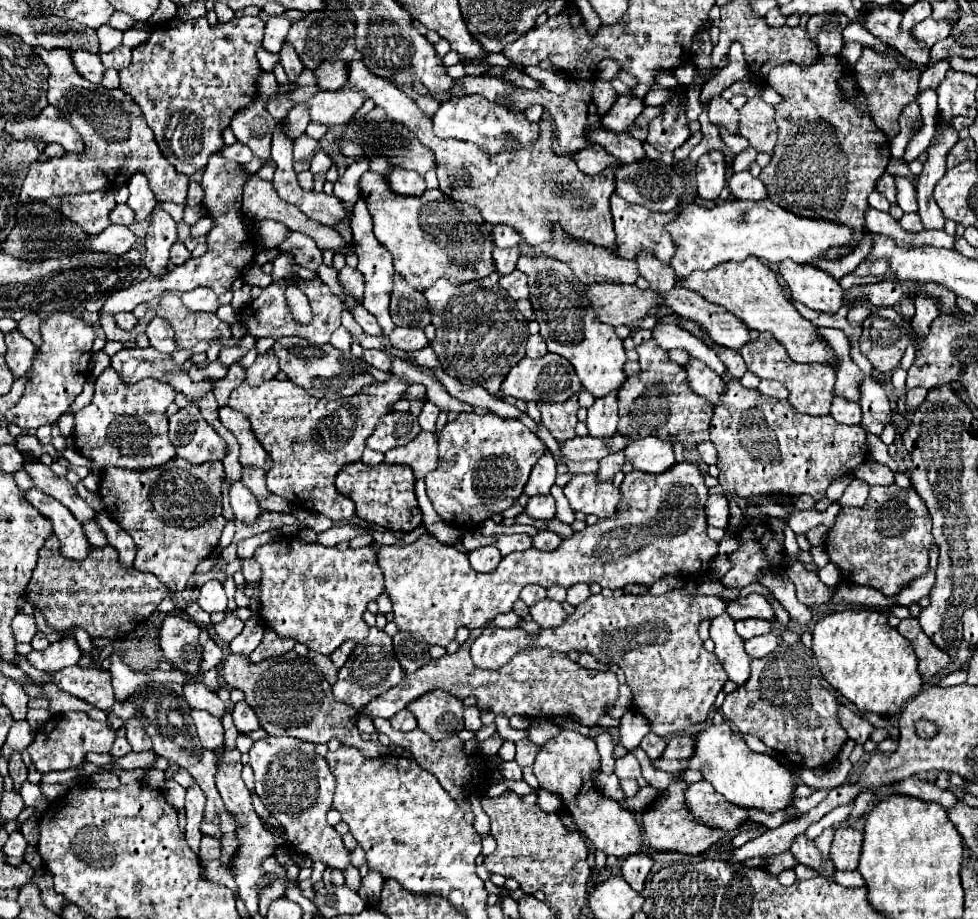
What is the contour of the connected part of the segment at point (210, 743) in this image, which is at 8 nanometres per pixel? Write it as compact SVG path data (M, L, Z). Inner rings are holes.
M192 711L190 713L192 719L194 719L194 725L198 729L198 739L200 743L210 749L210 751L216 751L222 747L224 743L224 729L222 729L222 721L212 717L210 713L204 713L204 711Z

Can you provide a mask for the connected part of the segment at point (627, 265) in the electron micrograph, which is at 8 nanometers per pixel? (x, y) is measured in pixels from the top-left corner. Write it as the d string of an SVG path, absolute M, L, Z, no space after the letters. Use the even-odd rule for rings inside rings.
M558 229L558 233L554 233L554 235L556 237L554 237L552 245L538 245L536 251L566 263L582 283L586 283L586 285L590 285L590 283L634 283L638 279L638 269L636 269L634 261L626 261L622 257L616 257L602 247L594 247L594 245L578 243L578 241L572 243L572 239L568 235L564 235L562 229Z

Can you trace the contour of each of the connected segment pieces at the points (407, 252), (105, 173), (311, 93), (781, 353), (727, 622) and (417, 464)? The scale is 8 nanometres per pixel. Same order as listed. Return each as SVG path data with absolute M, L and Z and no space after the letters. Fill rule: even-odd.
M366 171L360 179L360 195L366 197L368 209L374 219L374 235L376 239L390 251L394 257L394 269L418 291L426 291L432 287L440 277L462 285L468 281L476 281L478 277L488 277L488 273L496 271L496 265L492 261L492 231L490 225L482 219L480 211L468 203L456 203L450 197L446 197L440 189L430 189L424 193L424 197L402 197L392 193L392 189L386 185L384 177L372 171Z
M66 49L36 51L52 71L48 103L58 107L62 115L78 129L84 139L86 151L80 155L68 153L60 159L50 159L46 163L34 163L24 179L20 199L26 203L46 201L50 197L62 197L68 193L114 191L116 187L124 185L132 177L132 173L140 171L148 177L156 201L172 201L184 205L190 179L176 173L176 169L168 165L168 159L160 153L154 141L154 133L132 97L128 97L128 93L124 93L122 89L106 89L102 85L92 85L90 81L80 77L70 59L70 51Z
M311 85L297 90L300 92L299 97L291 100L295 105L301 102L308 103L312 121L318 121L324 125L348 123L366 101L366 97L358 89L352 89L352 87L344 87L336 91L322 91L316 85Z
M768 331L760 333L756 341L744 345L740 349L740 355L746 361L748 371L758 375L760 379L776 379L776 381L784 383L784 387L790 391L788 401L796 409L800 409L800 413L826 415L830 411L830 405L832 405L832 399L834 399L834 383L836 383L836 371L830 365L820 365L820 363L800 365L800 363L794 363L788 357L786 349Z
M722 613L720 617L712 619L710 627L710 639L716 643L716 657L720 659L724 671L728 673L728 679L736 683L736 687L744 685L750 677L750 657L744 651L742 637L734 631L734 619L728 617L728 613Z
M422 431L414 441L410 441L404 447L396 447L386 453L386 463L400 463L410 465L414 471L414 477L424 477L438 465L438 439L434 433Z

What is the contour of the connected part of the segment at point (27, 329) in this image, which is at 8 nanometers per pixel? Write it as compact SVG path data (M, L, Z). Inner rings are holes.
M30 313L30 315L26 315L26 317L22 317L20 321L18 321L18 325L16 325L16 329L28 339L28 341L32 341L36 347L40 347L40 317L36 315L36 313Z

